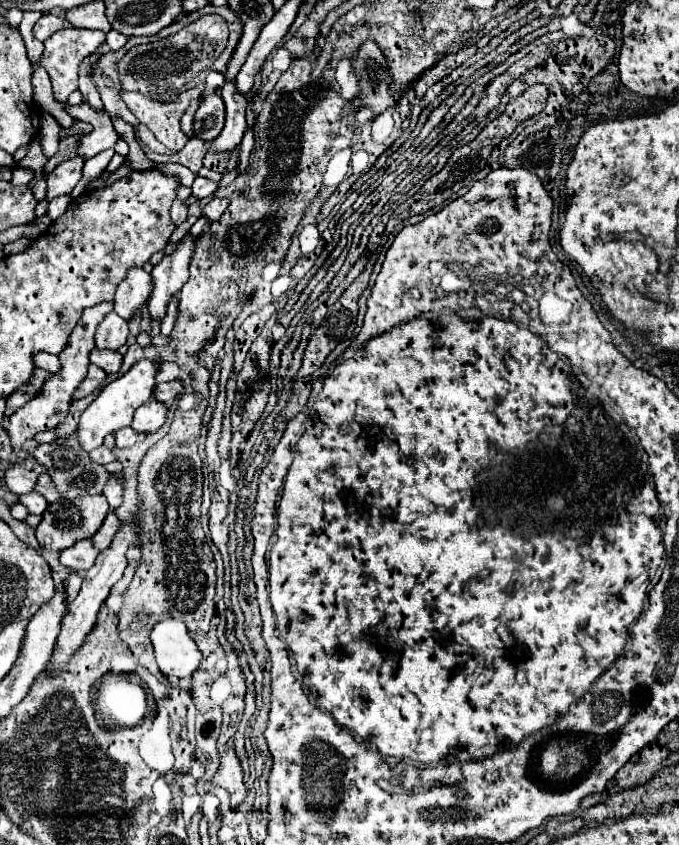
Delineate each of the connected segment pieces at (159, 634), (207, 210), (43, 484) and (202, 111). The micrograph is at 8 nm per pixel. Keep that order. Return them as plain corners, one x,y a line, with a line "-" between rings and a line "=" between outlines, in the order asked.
166,618
150,630
150,642
160,672
164,676
190,678
200,664
200,650
188,636
184,622
=
212,198
212,200
202,208
202,216
208,218
210,222
214,222
214,220
218,220
218,218
224,214
226,206
228,206
228,200
226,200
226,198
=
42,474
42,478
38,478
38,486
34,486
34,490
38,494
42,494
48,502
56,502
60,498
60,494
56,492
56,488
54,488
54,484
52,484
48,474
=
208,94
202,98
200,108
194,114
194,136
202,140
214,140
224,126
224,104
218,94

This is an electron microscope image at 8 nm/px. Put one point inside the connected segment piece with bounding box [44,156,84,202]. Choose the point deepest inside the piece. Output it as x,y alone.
66,175

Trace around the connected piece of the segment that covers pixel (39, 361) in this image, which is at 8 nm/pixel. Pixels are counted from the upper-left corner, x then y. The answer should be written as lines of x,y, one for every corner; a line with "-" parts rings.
38,352
34,354
34,364
42,370
48,370
50,374
58,372
60,370
60,362
58,362
58,356
54,354
46,354
46,352

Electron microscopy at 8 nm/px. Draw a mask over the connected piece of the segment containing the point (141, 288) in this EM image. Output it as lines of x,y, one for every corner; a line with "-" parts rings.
134,266
126,278
118,284
116,288
116,298
114,298
114,312
122,316
126,322
132,320
136,312
144,308
144,304
150,298
152,290
152,276
144,268

